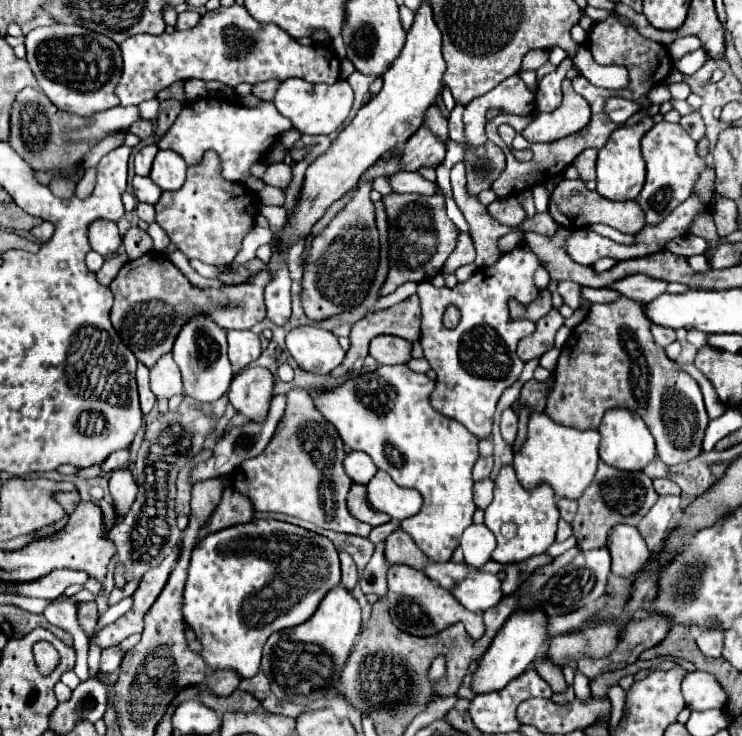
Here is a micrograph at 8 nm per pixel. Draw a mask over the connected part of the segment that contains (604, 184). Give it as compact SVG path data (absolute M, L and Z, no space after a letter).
M652 117L640 119L636 125L630 127L618 127L606 141L606 145L598 151L598 161L596 161L596 171L598 171L598 187L596 191L612 201L628 201L638 197L638 189L642 189L644 179L646 179L646 167L642 161L640 153L640 141L646 135L646 131L654 125Z

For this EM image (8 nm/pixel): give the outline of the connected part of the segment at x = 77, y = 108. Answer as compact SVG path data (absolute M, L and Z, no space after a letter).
M78 25L38 27L26 35L26 61L46 97L62 111L90 115L120 105L114 89L122 75L118 43Z

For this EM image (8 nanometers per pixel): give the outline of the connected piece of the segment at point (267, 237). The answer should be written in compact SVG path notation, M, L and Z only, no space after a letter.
M254 227L248 235L246 235L246 239L244 239L244 245L242 245L242 249L240 249L240 253L238 253L238 257L234 259L234 263L232 265L228 265L228 267L234 267L234 265L242 265L242 263L246 263L246 261L250 261L250 259L254 259L256 255L256 249L260 247L260 245L266 245L266 243L272 243L272 231L268 229L268 227Z

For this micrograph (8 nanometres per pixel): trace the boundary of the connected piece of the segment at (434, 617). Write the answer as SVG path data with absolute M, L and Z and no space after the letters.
M392 565L388 569L388 595L386 597L390 603L392 623L404 633L426 637L432 633L440 633L442 629L454 625L454 623L464 623L466 633L472 639L480 639L484 635L482 615L462 609L462 605L458 605L458 601L450 599L450 591L446 591L438 583L430 581L422 571L410 569L406 565Z

